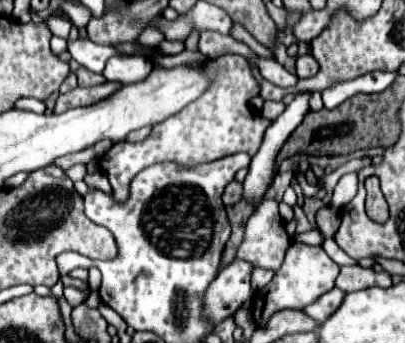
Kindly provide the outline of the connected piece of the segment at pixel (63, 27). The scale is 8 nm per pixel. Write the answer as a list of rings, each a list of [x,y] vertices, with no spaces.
[[[46,17],[46,25],[52,29],[52,35],[58,35],[58,37],[68,37],[70,33],[70,21],[62,21],[58,17]]]

